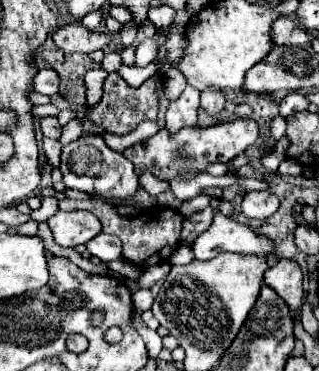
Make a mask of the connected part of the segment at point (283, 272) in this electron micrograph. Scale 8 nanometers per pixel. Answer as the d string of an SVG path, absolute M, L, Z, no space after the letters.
M278 259L278 263L264 273L264 283L270 285L292 311L302 305L302 269L296 261Z

